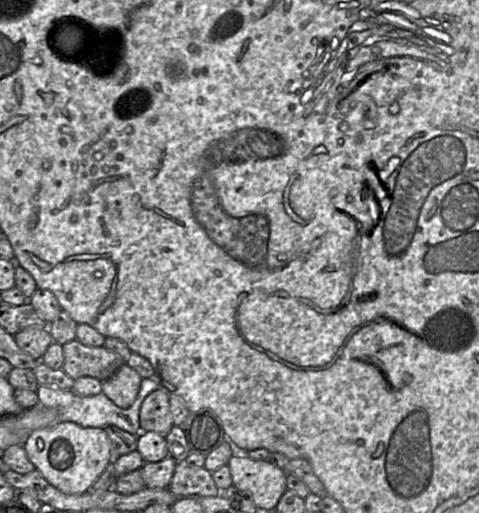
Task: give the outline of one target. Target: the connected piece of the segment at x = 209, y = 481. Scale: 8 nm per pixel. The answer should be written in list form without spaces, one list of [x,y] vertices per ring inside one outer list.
[[[185,459],[177,462],[168,488],[177,497],[214,497],[221,494],[212,472],[205,467],[190,467]]]

